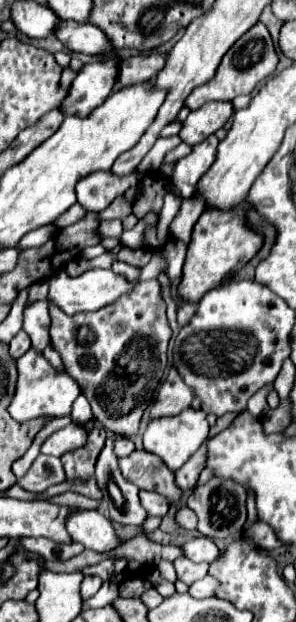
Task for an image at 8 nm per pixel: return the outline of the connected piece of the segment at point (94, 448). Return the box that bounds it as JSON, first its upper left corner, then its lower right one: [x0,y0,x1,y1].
[62,425,106,481]

